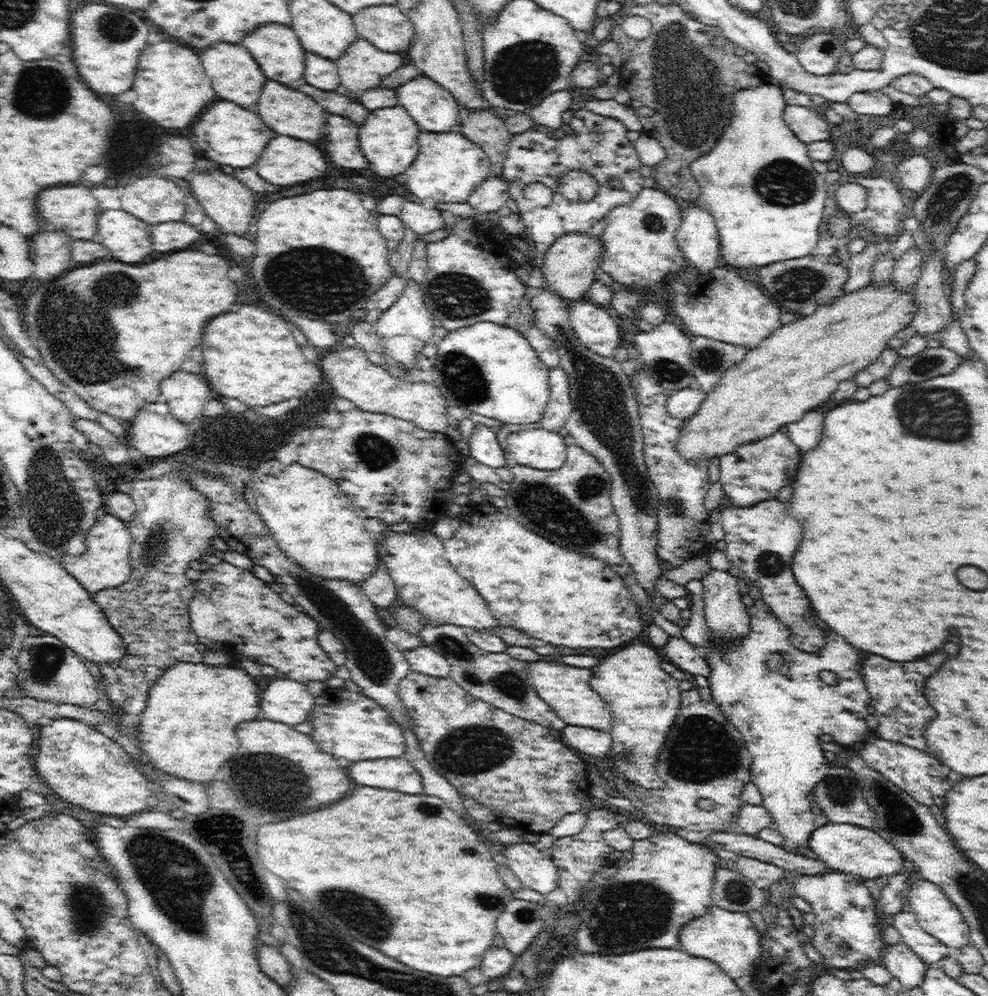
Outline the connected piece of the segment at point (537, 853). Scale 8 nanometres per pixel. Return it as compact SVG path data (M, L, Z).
M510 843L503 850L507 867L519 878L521 888L530 888L548 894L559 884L559 872L551 856L545 856L537 845Z

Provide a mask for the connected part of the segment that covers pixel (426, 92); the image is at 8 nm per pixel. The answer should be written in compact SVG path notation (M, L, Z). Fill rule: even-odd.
M420 73L395 91L398 105L410 113L420 131L452 132L461 127L458 101L430 77Z

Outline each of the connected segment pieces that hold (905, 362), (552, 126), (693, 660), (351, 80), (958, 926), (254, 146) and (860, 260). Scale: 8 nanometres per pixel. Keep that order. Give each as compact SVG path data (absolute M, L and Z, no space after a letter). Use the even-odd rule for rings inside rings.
M926 347L917 355L901 357L887 376L892 387L906 383L924 382L934 376L947 375L961 360L953 350L944 347Z
M569 89L556 90L550 96L546 96L538 106L527 110L526 113L531 116L536 127L559 133L565 128L562 114L566 109L570 108L572 100Z
M668 636L666 646L660 650L663 658L670 660L686 674L692 676L700 674L705 677L710 674L710 667L708 667L706 659L702 658L695 646L683 637Z
M359 36L336 63L340 82L347 88L346 95L358 99L366 89L377 87L387 74L400 68L402 58L398 53L378 50Z
M915 876L911 882L911 891L908 893L907 901L910 904L910 910L916 915L918 924L928 934L943 942L946 947L962 949L972 943L968 923L960 909L951 900L948 900L945 892L942 892L940 885Z
M222 100L212 104L202 116L200 120L194 124L194 134L198 138L198 146L202 148L202 152L206 156L210 156L212 162L220 162L218 165L227 164L232 168L248 168L252 166L262 150L266 148L266 144L276 138L278 134L268 128L256 112L250 112L234 102ZM220 156L220 158L218 158Z
M867 243L860 254L852 254L849 258L848 282L845 284L844 293L856 292L868 284L872 284L872 271L881 252L874 243Z

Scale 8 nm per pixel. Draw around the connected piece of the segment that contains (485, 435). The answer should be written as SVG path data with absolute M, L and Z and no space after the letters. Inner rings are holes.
M483 423L475 424L468 444L469 454L486 466L498 469L509 464L508 456L496 439L496 433Z

